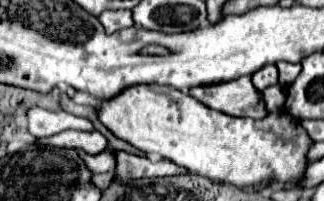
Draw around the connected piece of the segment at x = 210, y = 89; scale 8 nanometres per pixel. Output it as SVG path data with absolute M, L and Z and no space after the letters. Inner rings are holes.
M240 76L222 84L194 86L190 96L210 106L212 110L224 112L228 116L246 116L246 118L264 118L266 106L262 94L252 86L250 76Z

